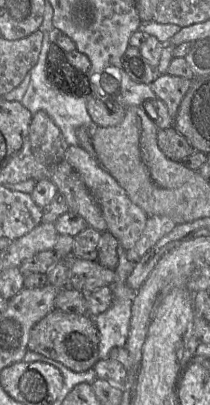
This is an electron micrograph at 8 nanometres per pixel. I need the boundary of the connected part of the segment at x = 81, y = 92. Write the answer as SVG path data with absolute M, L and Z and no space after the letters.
M51 43L48 56L46 59L46 76L48 75L55 86L64 91L65 93L77 98L86 98L92 96L90 82L87 74L82 73L72 66L66 58L66 53L57 44Z

